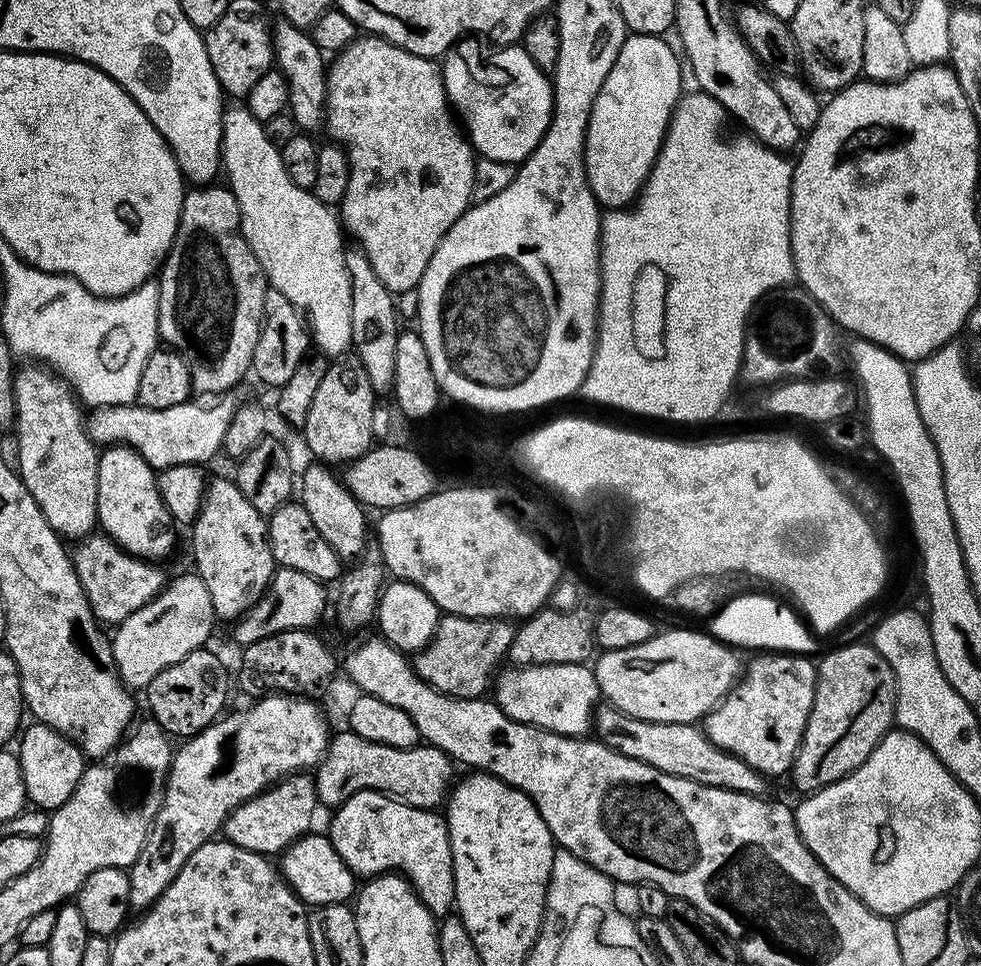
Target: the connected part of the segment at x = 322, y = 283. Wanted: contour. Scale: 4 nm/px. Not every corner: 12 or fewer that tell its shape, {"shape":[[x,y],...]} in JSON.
{"shape":[[247,106],[222,168],[271,287],[329,358],[353,347],[341,221]]}

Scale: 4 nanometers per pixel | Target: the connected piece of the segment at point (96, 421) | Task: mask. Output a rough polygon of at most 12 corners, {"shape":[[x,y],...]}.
{"shape":[[235,395],[150,410],[100,406],[86,427],[151,468],[223,449]]}

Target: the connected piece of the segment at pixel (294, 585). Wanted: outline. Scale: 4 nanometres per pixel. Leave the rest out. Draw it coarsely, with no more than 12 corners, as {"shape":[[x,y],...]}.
{"shape":[[277,567],[264,597],[231,625],[237,645],[315,629],[321,581]]}

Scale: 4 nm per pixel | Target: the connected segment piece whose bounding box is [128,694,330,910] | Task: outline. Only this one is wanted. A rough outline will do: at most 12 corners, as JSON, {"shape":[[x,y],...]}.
{"shape":[[268,694],[175,749],[128,872],[149,908],[235,808],[315,769],[315,699]]}

